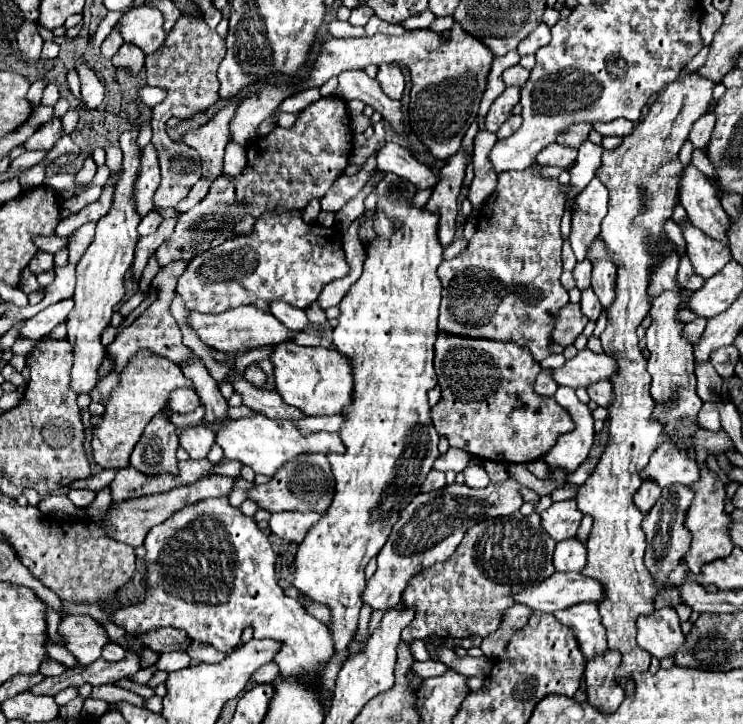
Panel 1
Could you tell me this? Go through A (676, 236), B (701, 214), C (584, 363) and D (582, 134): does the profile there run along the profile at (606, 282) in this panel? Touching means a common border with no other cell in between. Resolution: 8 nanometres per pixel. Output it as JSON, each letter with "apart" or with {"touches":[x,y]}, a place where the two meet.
{"A":"apart","B":"apart","C":"apart","D":"apart"}

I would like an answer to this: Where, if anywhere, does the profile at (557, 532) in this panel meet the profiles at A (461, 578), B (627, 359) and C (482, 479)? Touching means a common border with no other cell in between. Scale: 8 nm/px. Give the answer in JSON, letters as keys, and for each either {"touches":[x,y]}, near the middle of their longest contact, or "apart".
{"A":{"touches":[545,530]},"B":{"touches":[577,507]},"C":"apart"}

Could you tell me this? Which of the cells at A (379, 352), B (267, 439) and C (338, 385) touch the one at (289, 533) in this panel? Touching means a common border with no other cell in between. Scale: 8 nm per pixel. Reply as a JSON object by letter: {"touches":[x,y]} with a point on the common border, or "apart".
{"A":{"touches":[309,528]},"B":"apart","C":"apart"}

